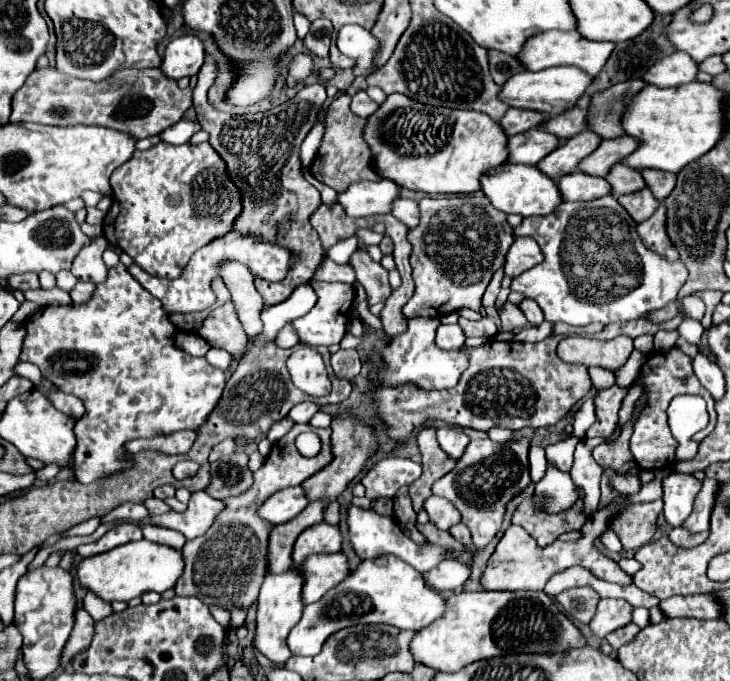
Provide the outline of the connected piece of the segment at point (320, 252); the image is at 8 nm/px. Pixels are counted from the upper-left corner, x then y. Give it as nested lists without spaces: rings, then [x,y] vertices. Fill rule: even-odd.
[[[205,58],[205,64],[199,70],[199,82],[193,90],[193,108],[201,128],[209,134],[209,144],[221,156],[227,166],[227,176],[241,192],[241,214],[235,218],[235,232],[245,238],[263,238],[265,242],[275,242],[289,250],[291,256],[299,260],[291,266],[289,274],[281,282],[269,282],[259,276],[255,278],[255,288],[263,296],[265,308],[285,302],[299,284],[305,284],[313,278],[319,264],[325,260],[325,250],[321,246],[319,234],[311,228],[309,216],[321,204],[319,190],[311,186],[301,174],[299,154],[277,154],[279,150],[299,150],[303,138],[317,122],[317,112],[323,106],[327,94],[325,86],[315,82],[297,92],[295,98],[279,104],[267,112],[231,116],[215,110],[207,102],[207,90],[215,78],[213,58]],[[277,182],[281,188],[277,188]]]

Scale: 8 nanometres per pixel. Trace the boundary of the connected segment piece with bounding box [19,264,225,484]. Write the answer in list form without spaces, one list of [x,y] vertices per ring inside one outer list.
[[[123,264],[109,270],[103,284],[97,284],[95,294],[85,304],[53,304],[27,320],[25,340],[19,360],[35,364],[43,378],[57,390],[81,398],[87,406],[87,422],[77,422],[75,436],[75,478],[89,484],[111,472],[131,466],[125,460],[125,442],[133,438],[153,438],[155,434],[171,434],[177,430],[195,430],[205,422],[225,386],[225,374],[213,368],[205,358],[193,358],[173,344],[177,328],[169,322],[163,304],[157,302]]]

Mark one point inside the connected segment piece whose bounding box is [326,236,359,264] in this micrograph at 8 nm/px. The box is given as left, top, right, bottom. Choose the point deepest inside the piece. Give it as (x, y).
(340, 252)

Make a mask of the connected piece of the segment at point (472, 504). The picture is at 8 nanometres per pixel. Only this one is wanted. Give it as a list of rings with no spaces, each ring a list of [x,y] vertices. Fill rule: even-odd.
[[[529,436],[509,442],[471,440],[455,468],[433,484],[433,494],[447,498],[461,512],[461,522],[471,530],[475,548],[481,550],[495,538],[501,530],[507,504],[529,486],[529,446]]]

